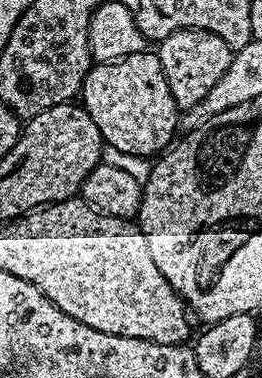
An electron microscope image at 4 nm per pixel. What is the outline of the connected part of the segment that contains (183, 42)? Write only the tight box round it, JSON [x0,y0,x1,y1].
[159,30,231,108]

